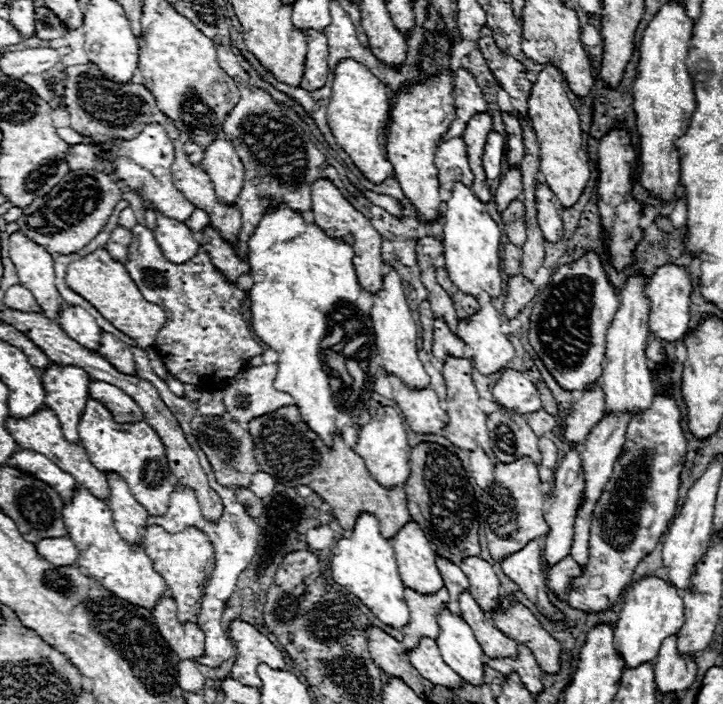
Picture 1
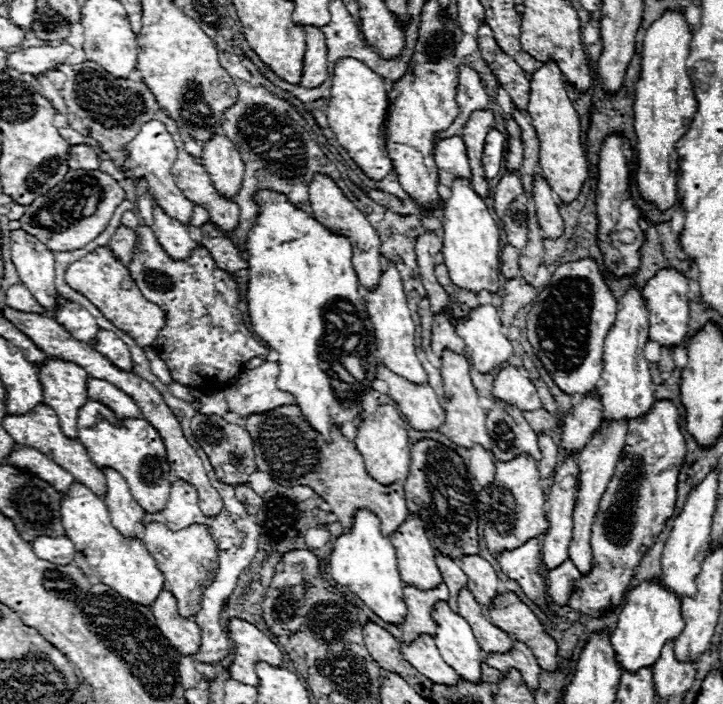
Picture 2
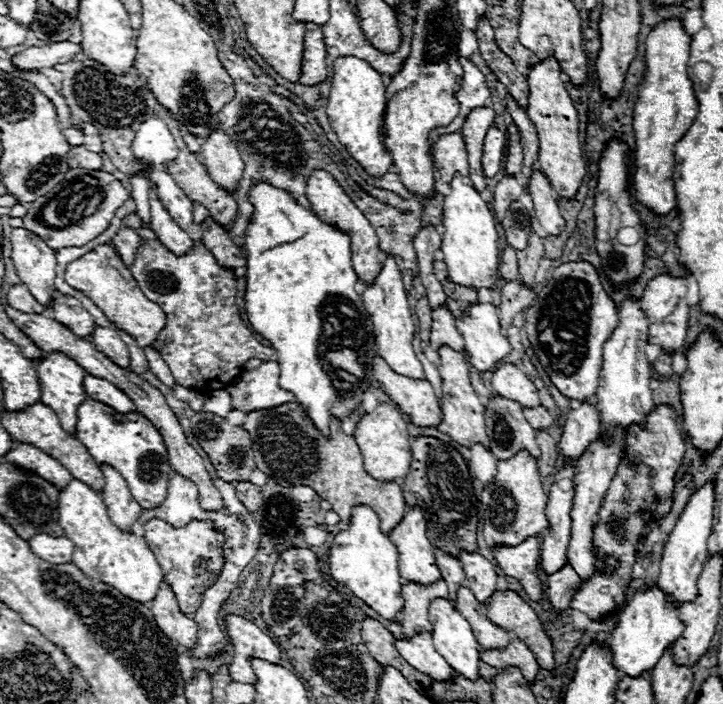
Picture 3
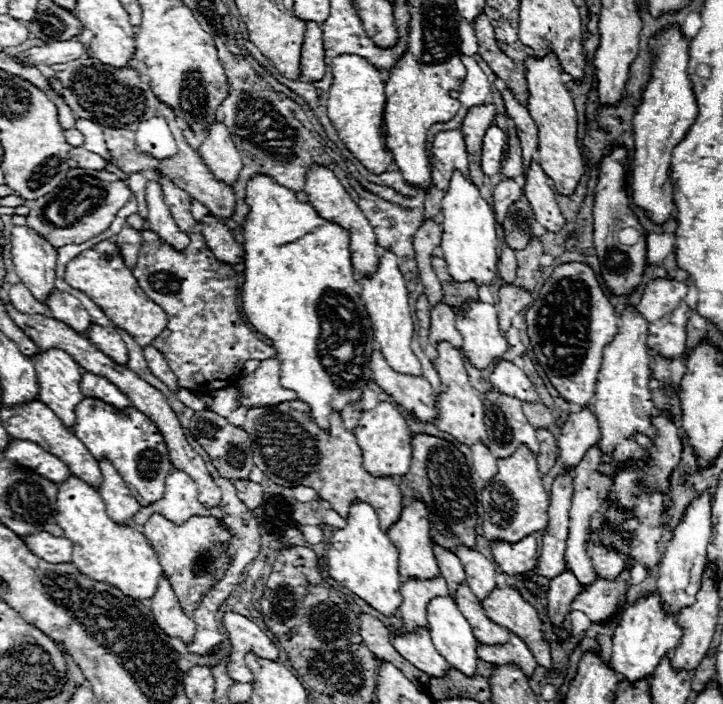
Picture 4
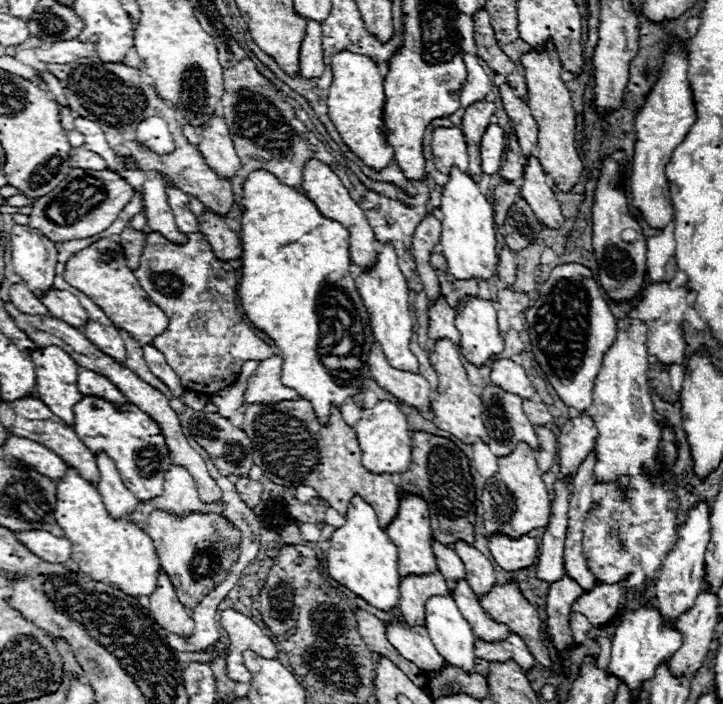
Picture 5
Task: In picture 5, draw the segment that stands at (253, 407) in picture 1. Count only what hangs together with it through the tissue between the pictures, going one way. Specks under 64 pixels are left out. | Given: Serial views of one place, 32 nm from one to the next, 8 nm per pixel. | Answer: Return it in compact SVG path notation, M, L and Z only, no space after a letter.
M272 356L260 362L256 372L246 382L244 392L244 404L270 404L270 402L282 402L282 400L298 400L298 392L292 388L286 388L280 382L282 374L282 358Z

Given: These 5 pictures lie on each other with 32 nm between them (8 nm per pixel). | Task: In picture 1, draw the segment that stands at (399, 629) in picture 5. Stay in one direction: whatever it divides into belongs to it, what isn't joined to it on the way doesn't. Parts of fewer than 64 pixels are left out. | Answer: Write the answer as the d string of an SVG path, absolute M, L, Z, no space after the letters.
M422 638L418 648L408 650L408 656L414 668L418 668L418 672L422 672L422 676L426 676L432 684L444 688L458 688L458 684L462 684L462 678L442 660L434 640Z

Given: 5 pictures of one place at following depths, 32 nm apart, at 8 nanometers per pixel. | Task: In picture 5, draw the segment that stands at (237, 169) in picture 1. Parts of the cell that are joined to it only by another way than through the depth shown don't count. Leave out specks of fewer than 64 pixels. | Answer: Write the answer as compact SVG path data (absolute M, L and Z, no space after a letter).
M216 116L204 126L204 138L198 144L198 150L202 152L202 156L206 156L210 168L214 168L218 176L226 180L232 180L242 166L234 150L226 122L218 120Z

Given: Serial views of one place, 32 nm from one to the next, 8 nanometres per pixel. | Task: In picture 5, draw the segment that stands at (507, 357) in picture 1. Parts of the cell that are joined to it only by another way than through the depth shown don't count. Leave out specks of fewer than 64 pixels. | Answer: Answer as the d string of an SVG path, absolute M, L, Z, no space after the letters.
M470 298L456 314L456 328L462 336L460 354L474 366L486 366L504 350L498 330L498 316L492 302Z

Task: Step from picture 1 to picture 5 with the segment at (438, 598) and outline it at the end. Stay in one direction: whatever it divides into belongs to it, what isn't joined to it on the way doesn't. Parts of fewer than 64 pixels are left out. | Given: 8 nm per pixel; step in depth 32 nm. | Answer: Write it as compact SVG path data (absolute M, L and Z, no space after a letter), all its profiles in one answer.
M440 572L432 576L406 576L400 582L400 606L398 612L406 624L426 626L424 606L430 596L446 596L448 586Z

